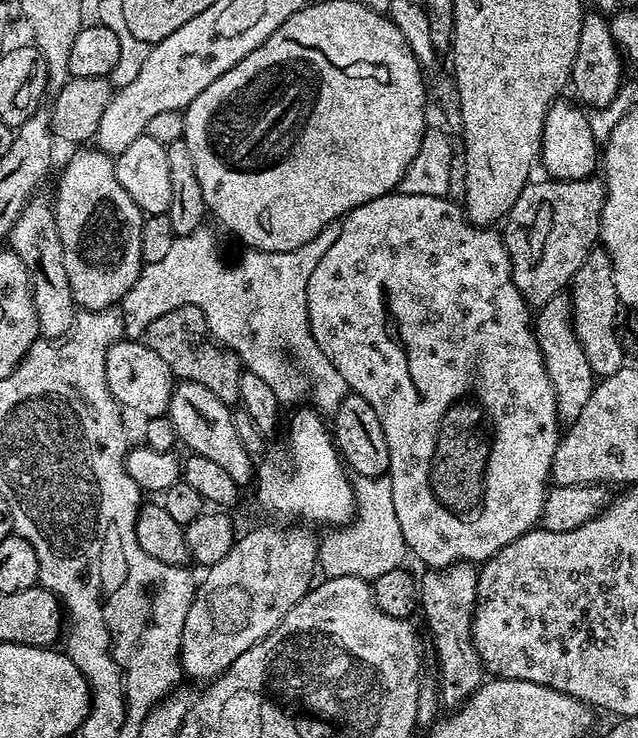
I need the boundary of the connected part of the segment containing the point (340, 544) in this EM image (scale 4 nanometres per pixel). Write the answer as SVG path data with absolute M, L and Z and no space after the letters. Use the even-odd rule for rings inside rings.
M362 476L353 483L352 493L356 495L355 517L347 524L331 529L331 533L321 539L318 566L327 579L360 577L371 582L388 570L401 567L403 560L400 559L406 556L398 514L394 514L394 490L387 478Z

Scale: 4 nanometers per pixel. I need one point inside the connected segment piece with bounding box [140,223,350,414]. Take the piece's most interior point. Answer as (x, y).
(264, 298)

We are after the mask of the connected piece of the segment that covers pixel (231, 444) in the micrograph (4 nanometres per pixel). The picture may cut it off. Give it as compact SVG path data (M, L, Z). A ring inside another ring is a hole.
M179 381L172 389L170 400L170 404L176 404L176 408L168 408L166 414L174 422L177 439L182 444L185 443L193 455L213 459L228 474L238 472L238 476L236 476L238 481L244 480L244 476L242 476L244 464L249 464L253 457L244 458L244 454L240 450L240 441L243 440L243 437L241 433L237 433L238 428L229 405L220 400L218 396L214 396L212 397L212 404L208 404L208 400L204 400L204 408L200 408L200 396L210 395L212 392L200 384ZM220 438L222 438L222 458L220 458Z

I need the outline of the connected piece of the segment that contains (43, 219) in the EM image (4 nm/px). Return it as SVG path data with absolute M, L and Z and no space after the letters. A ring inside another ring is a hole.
M33 199L24 207L10 230L7 243L11 251L22 258L29 270L37 309L48 308L48 320L46 316L46 327L42 332L43 339L56 342L67 336L68 331L72 329L72 319L76 317L78 308L70 290L70 278L66 278L66 258L62 242L58 238L53 205L40 199Z

